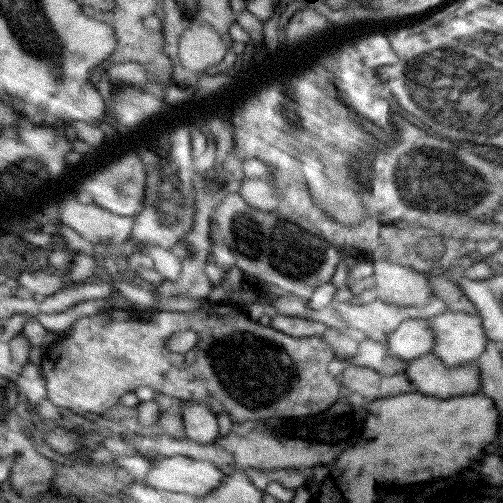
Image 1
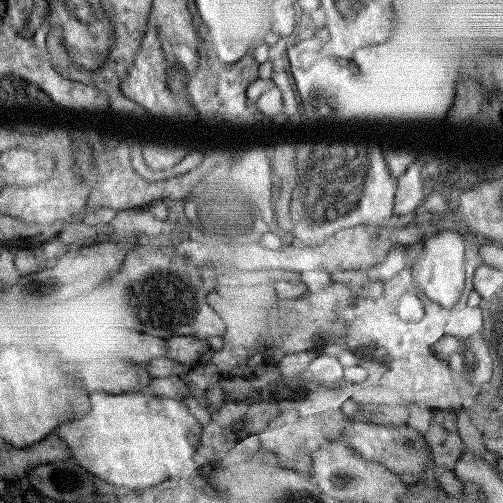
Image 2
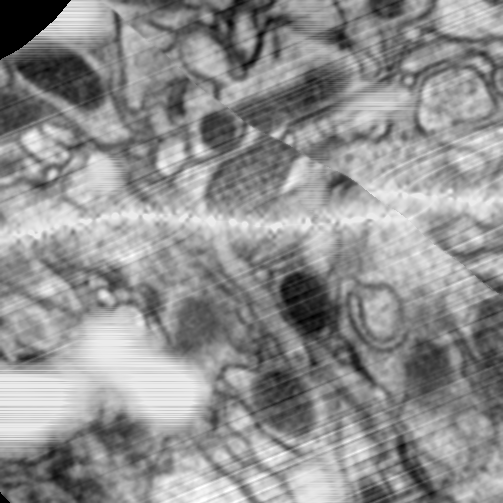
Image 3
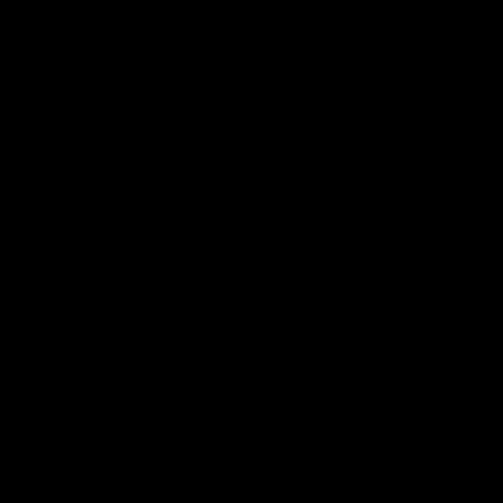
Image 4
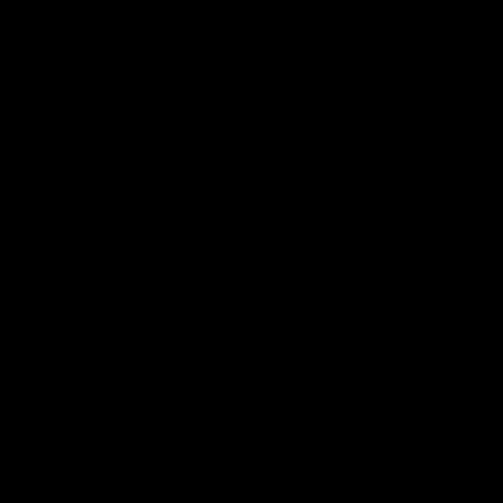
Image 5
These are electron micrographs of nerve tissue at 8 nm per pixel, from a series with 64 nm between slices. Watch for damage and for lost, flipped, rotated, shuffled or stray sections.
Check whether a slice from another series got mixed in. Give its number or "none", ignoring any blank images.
none

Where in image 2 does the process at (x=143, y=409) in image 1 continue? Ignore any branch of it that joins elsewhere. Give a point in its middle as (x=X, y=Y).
(x=353, y=374)

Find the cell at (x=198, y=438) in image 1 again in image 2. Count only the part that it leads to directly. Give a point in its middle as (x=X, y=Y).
(x=324, y=369)

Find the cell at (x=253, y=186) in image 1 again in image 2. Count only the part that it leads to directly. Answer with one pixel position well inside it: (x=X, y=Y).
(x=252, y=173)

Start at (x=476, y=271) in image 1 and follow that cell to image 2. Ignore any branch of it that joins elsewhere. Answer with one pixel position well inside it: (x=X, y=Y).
(x=25, y=262)

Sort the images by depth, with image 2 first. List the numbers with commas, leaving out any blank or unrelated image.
2, 3, 1

